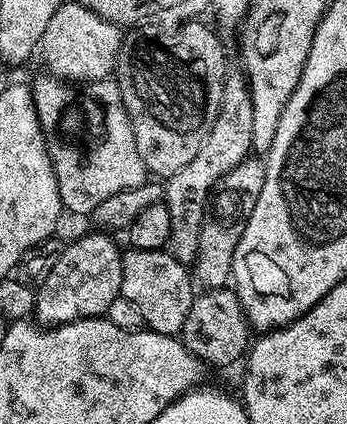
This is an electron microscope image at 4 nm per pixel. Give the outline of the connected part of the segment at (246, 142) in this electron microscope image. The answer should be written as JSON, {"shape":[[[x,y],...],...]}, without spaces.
{"shape":[[[240,75],[229,76],[224,82],[222,107],[210,135],[202,143],[198,155],[194,155],[194,159],[190,159],[182,171],[167,178],[162,189],[162,204],[170,211],[170,239],[167,248],[173,257],[185,263],[196,260],[198,235],[202,235],[206,202],[216,188],[216,181],[222,179],[226,171],[234,171],[234,167],[238,167],[238,163],[242,163],[253,152],[253,139],[254,109],[245,78]]]}

